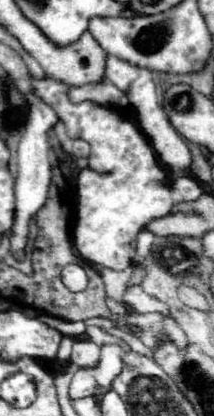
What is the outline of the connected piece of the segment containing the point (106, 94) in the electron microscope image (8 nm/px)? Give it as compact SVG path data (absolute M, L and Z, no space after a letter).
M104 80L100 84L86 84L80 88L72 88L68 90L68 96L72 102L84 102L84 100L92 100L98 102L102 106L116 106L116 108L126 108L128 106L128 98L124 96L124 92L120 92L112 82Z

